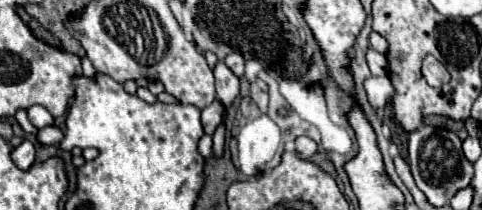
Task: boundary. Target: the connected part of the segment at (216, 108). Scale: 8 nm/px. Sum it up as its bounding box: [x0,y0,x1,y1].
[200,101,222,135]

